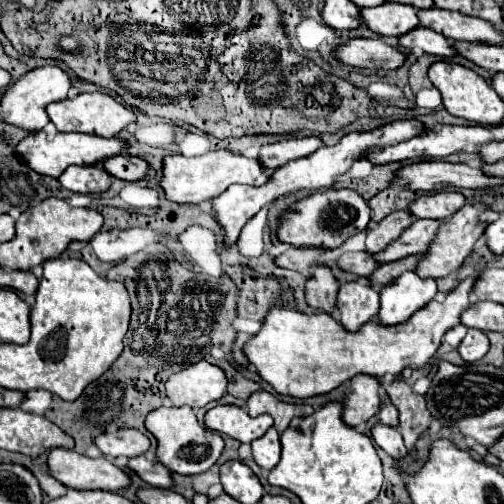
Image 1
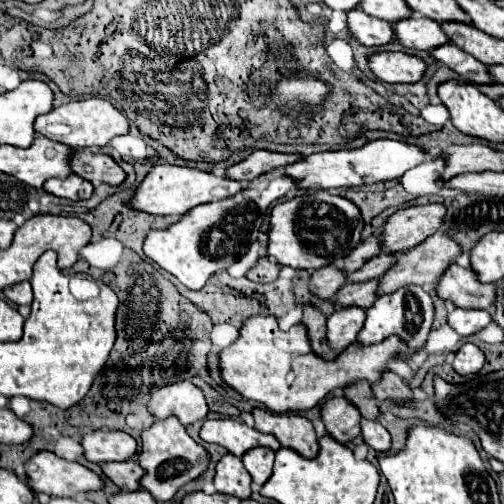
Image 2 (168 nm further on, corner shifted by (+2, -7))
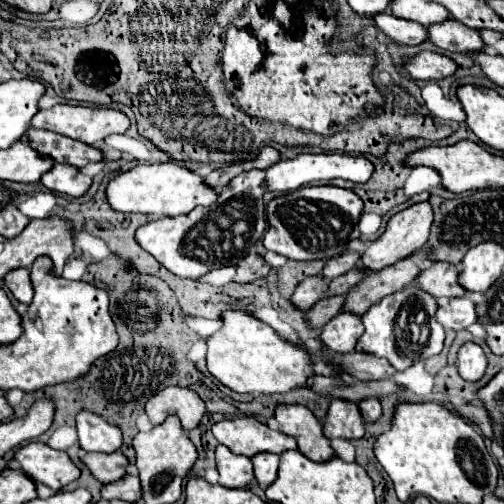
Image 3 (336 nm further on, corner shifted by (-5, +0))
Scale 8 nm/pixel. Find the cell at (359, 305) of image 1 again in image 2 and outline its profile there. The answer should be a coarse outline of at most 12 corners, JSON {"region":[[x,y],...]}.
{"region":[[359,306],[335,310],[327,340],[337,352],[357,340],[365,322]]}

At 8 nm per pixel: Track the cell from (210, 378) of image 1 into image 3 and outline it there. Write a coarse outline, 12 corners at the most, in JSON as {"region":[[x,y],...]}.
{"region":[[166,387],[146,403],[152,425],[176,415],[184,431],[198,427],[204,401]]}

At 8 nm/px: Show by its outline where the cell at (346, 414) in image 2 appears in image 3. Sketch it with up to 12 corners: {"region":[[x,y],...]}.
{"region":[[330,401],[324,419],[328,439],[360,439],[358,405]]}

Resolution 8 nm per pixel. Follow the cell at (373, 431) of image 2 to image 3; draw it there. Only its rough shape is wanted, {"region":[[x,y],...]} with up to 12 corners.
{"region":[[378,397],[360,401],[364,421],[376,421],[382,415]]}

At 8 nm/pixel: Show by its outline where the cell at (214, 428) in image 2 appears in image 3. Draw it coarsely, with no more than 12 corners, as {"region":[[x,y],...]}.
{"region":[[256,417],[224,419],[212,427],[236,455],[298,449],[294,437]]}

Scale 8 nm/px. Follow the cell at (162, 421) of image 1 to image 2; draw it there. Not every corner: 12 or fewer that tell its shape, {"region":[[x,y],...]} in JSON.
{"region":[[173,416],[141,434],[141,486],[171,500],[211,454]]}

